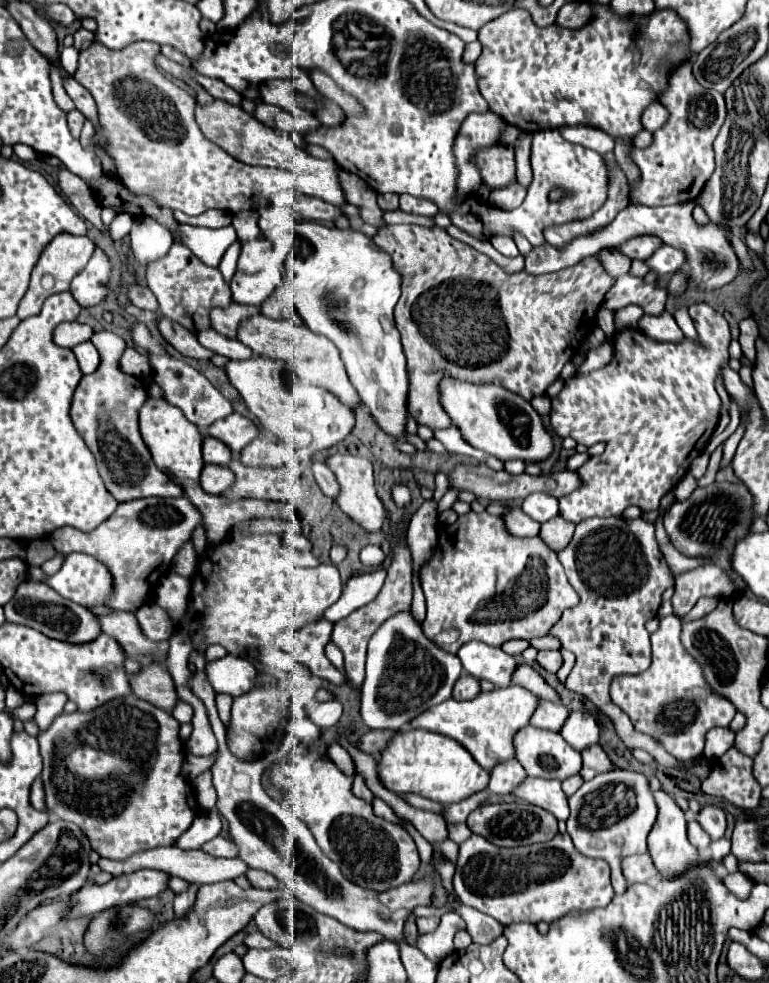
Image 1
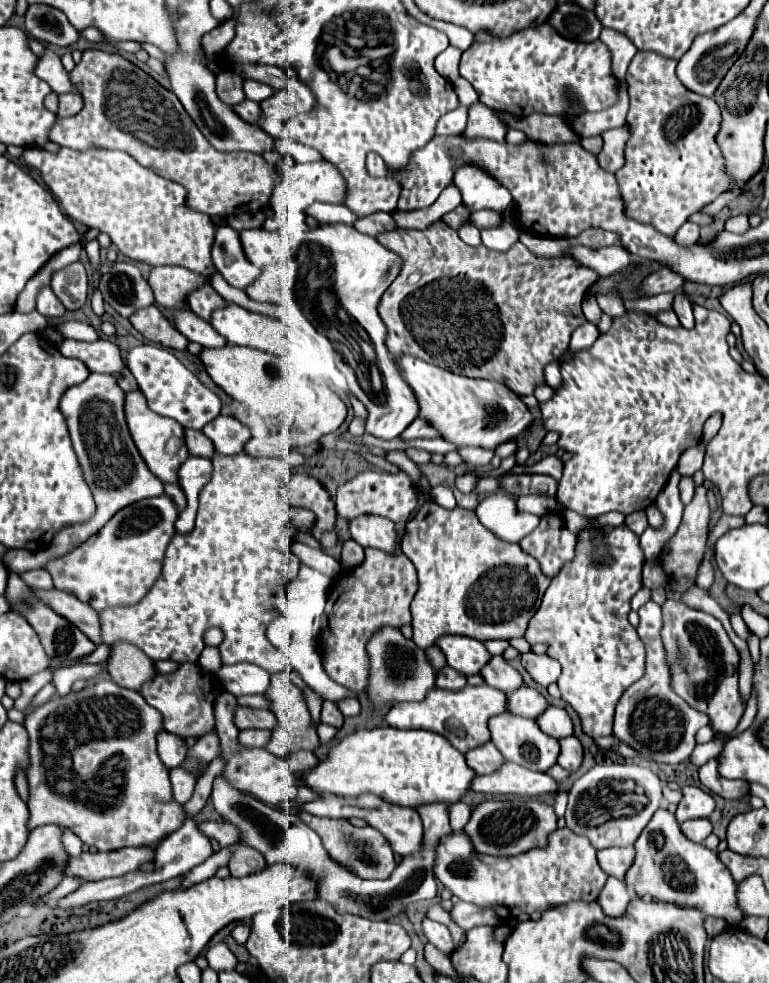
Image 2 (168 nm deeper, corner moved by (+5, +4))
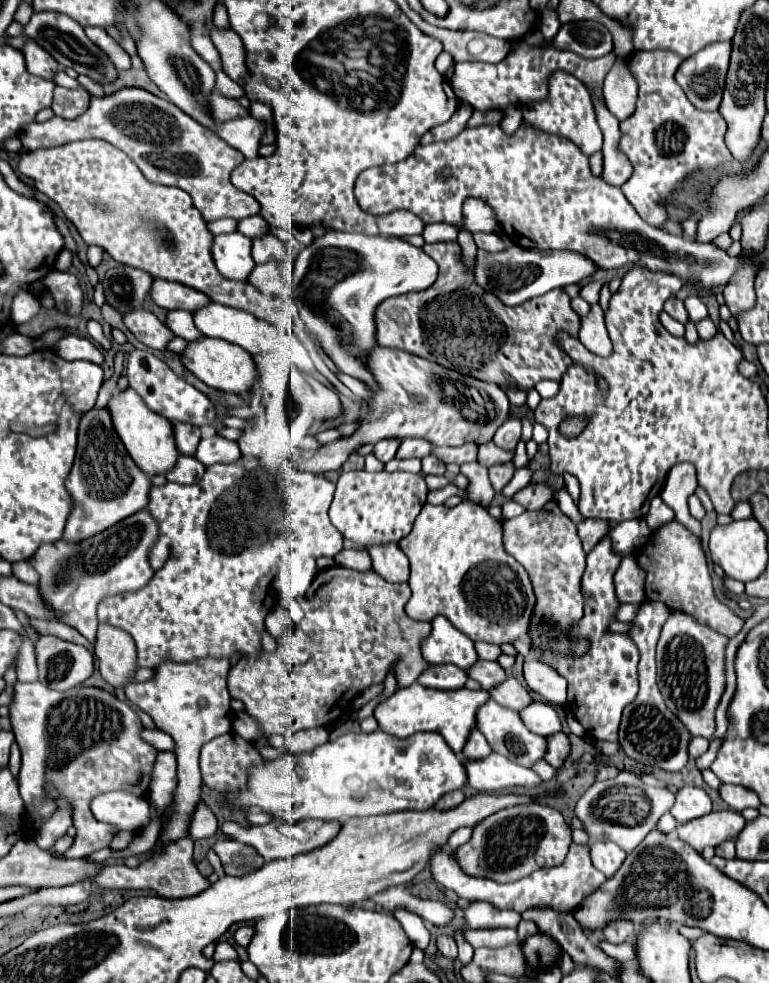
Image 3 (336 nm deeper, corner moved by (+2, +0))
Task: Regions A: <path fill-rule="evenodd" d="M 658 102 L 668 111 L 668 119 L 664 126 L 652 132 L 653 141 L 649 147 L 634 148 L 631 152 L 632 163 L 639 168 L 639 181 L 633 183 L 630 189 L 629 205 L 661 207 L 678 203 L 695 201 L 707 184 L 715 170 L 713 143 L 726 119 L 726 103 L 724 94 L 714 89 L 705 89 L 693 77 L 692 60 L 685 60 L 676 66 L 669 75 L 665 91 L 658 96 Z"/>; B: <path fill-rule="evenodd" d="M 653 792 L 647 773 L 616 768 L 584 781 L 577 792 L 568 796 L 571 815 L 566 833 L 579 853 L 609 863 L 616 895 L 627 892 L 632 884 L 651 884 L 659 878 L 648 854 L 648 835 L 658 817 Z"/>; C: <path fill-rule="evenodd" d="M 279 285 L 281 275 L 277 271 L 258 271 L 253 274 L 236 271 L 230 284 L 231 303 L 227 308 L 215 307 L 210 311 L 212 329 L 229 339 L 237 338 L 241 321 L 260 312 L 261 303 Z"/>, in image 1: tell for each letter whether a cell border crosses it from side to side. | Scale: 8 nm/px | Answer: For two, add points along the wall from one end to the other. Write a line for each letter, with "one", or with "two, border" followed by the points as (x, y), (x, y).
A: one
B: two, border (647, 852), (626, 855), (620, 861), (622, 875), (630, 885)
C: two, border (232, 300), (252, 304), (259, 308)

